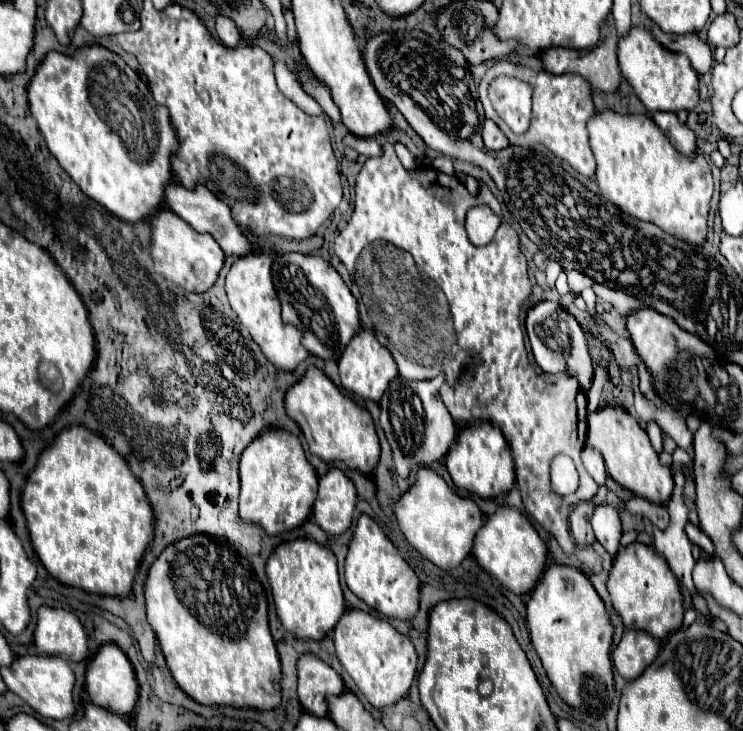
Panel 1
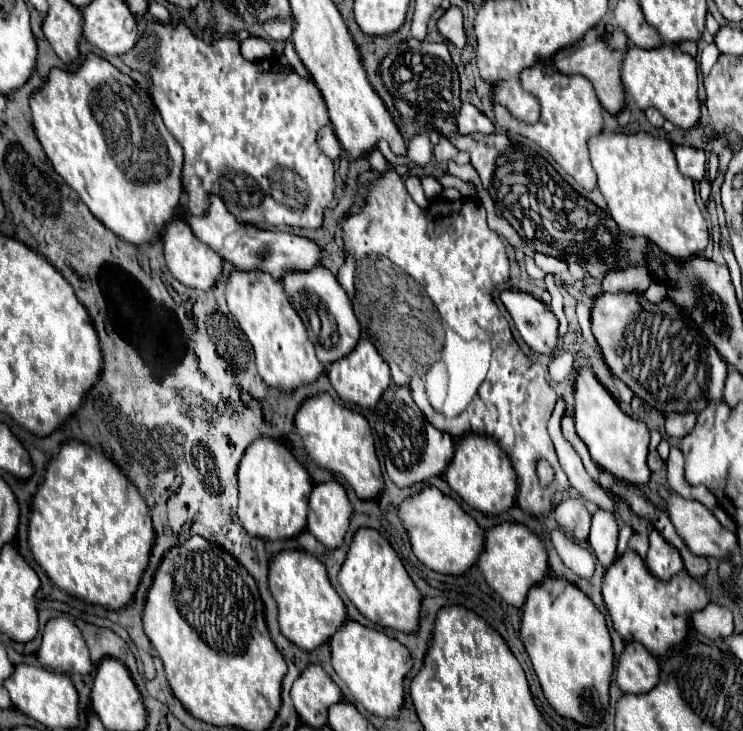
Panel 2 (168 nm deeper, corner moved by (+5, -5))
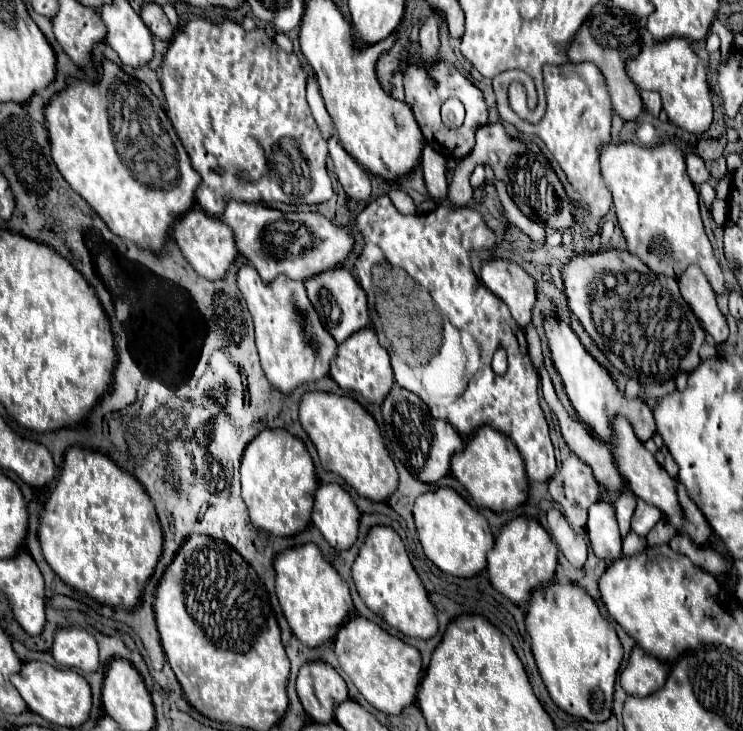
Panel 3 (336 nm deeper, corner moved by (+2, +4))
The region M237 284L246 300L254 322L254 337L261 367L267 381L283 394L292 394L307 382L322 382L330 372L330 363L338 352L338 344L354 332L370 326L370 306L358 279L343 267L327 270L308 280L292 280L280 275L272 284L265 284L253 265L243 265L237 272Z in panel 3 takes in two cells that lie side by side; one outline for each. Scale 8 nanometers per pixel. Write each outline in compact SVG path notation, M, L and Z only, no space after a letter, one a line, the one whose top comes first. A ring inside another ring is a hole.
M243 265L237 272L237 284L246 300L247 309L254 322L254 337L261 367L267 381L283 394L292 394L298 388L307 387L307 382L322 382L330 372L330 363L338 352L338 343L324 328L319 315L310 302L303 280L280 275L272 284L265 284L253 265Z
M343 267L327 270L317 277L304 280L305 289L315 311L319 315L324 328L333 336L338 344L344 342L354 332L370 326L370 306L363 287L358 279Z

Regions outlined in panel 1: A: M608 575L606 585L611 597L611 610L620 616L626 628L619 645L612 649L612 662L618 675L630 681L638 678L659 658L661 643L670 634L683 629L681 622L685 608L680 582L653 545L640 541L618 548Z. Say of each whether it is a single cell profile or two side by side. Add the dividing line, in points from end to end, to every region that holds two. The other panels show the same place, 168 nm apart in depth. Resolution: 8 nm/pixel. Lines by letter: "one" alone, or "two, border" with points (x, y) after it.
A: two, border (626, 629), (646, 630), (661, 642)

